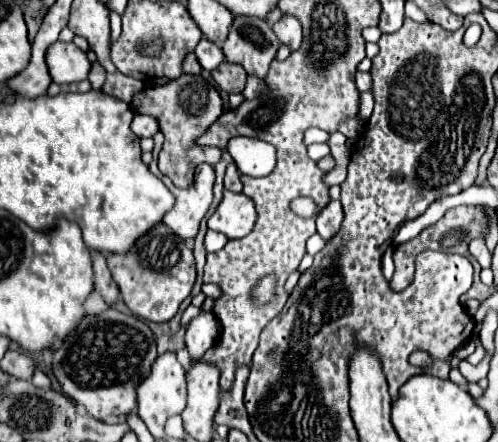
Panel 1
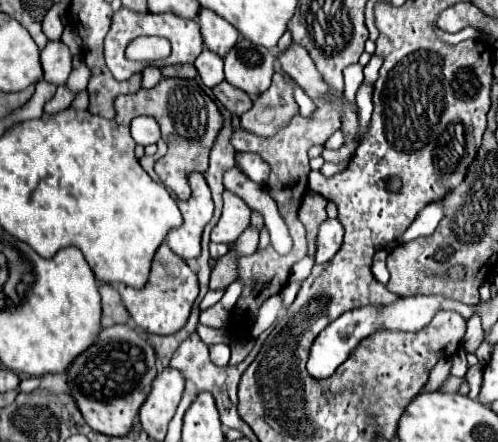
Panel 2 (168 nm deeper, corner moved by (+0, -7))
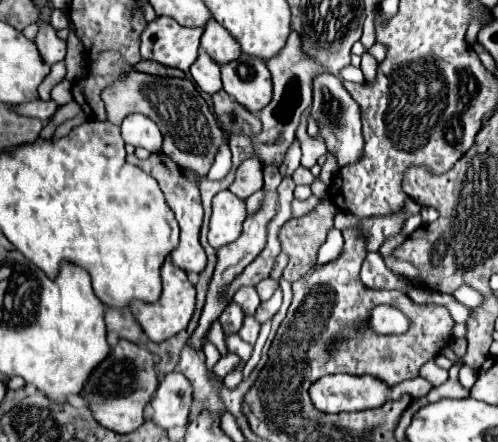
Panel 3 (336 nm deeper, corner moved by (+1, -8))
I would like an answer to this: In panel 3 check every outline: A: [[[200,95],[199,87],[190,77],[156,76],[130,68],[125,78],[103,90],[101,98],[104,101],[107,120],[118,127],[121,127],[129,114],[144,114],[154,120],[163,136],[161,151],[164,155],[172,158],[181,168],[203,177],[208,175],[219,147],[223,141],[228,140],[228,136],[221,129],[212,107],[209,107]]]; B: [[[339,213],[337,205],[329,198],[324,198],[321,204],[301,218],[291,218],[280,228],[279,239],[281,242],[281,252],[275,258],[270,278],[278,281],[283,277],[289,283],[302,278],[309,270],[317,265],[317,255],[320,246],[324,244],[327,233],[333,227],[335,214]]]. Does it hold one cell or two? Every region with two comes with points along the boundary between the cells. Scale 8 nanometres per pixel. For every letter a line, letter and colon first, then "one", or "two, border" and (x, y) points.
A: one
B: two, border (281, 251), (288, 258), (287, 263), (283, 267), (282, 276)

